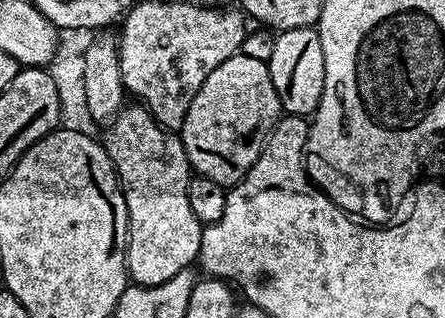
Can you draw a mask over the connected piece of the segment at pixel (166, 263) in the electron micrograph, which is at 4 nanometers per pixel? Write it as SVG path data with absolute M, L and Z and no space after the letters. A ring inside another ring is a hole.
M123 106L114 122L105 128L104 146L114 162L118 182L122 184L122 196L126 202L126 274L137 286L151 287L164 285L164 281L176 277L176 273L195 266L204 225L192 213L192 205L188 205L192 168L181 138L167 127L161 127L147 107L130 106Z

